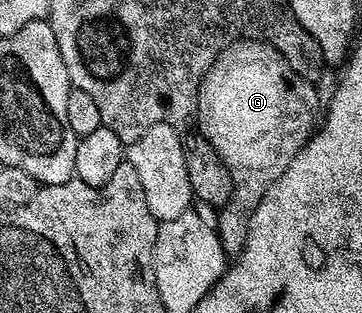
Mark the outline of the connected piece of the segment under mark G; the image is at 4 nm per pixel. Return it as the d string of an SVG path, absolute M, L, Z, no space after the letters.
M241 38L230 42L219 51L217 60L199 85L199 108L197 111L197 130L217 152L217 156L232 171L244 170L247 174L271 174L278 176L297 152L307 143L317 126L315 113L321 110L316 83L306 82L267 42L257 38Z

